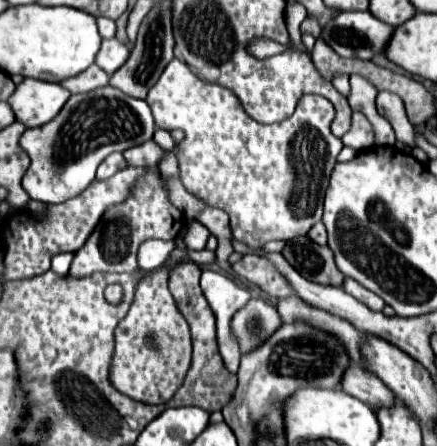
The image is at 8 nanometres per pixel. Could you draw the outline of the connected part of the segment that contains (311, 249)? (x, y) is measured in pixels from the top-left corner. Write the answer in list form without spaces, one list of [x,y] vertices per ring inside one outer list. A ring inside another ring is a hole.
[[[299,237],[287,241],[287,247],[281,253],[287,259],[287,263],[291,263],[291,267],[295,267],[295,271],[299,271],[305,279],[333,287],[343,285],[345,277],[335,267],[335,259],[329,247],[319,247],[307,237]]]

